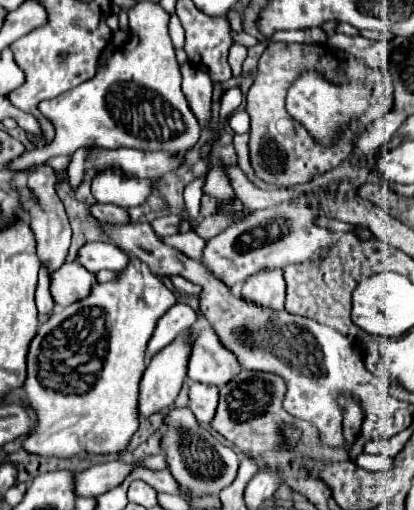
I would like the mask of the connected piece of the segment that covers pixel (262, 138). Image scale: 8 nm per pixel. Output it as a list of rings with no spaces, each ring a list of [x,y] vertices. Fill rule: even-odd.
[[[268,43],[266,51],[260,57],[258,63],[258,75],[254,77],[254,83],[246,97],[246,113],[250,115],[250,161],[256,171],[256,175],[272,185],[298,185],[308,183],[314,175],[326,173],[334,167],[338,167],[344,159],[352,155],[352,139],[376,117],[384,115],[390,107],[393,107],[393,83],[391,77],[380,71],[369,68],[363,61],[348,58],[345,63],[340,60],[328,47],[324,45],[306,45],[306,43]],[[306,71],[318,71],[324,79],[333,84],[340,85],[356,79],[361,83],[369,84],[375,89],[375,109],[366,111],[364,115],[356,117],[348,129],[342,129],[338,135],[338,141],[330,147],[316,143],[314,137],[310,137],[308,129],[294,121],[286,111],[286,89]]]

